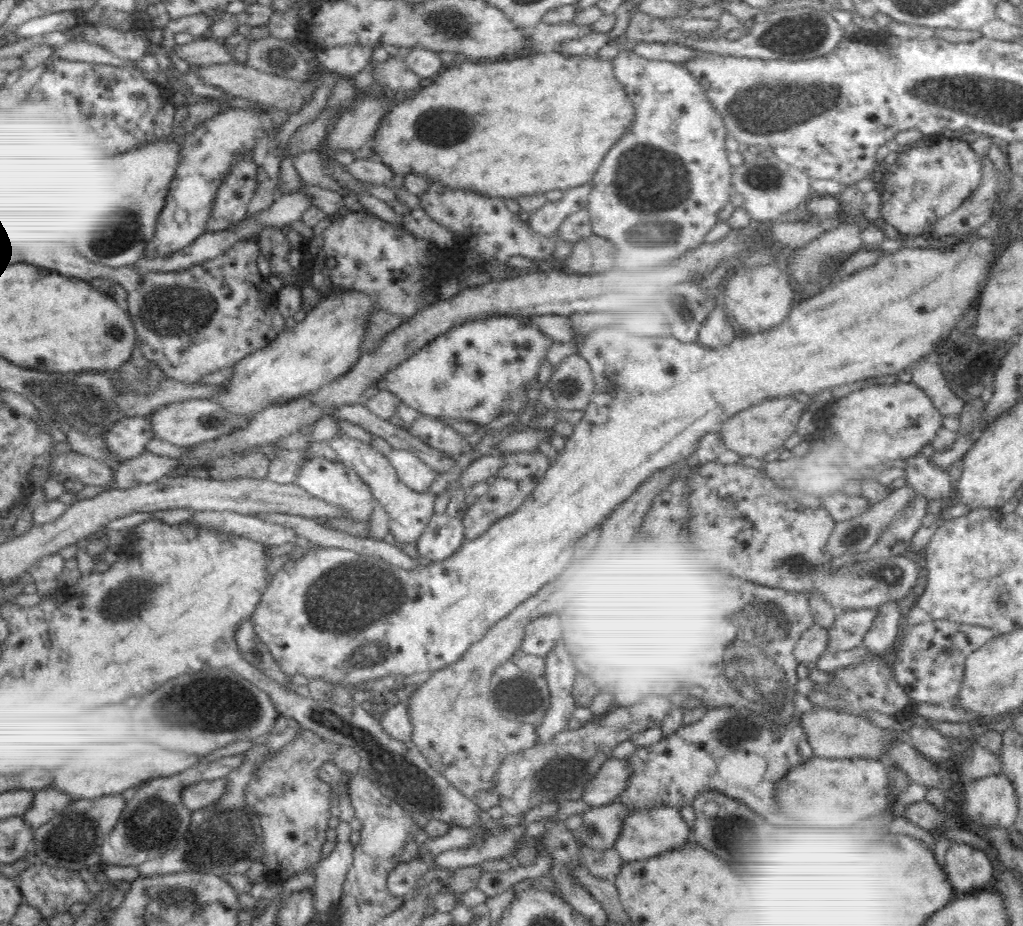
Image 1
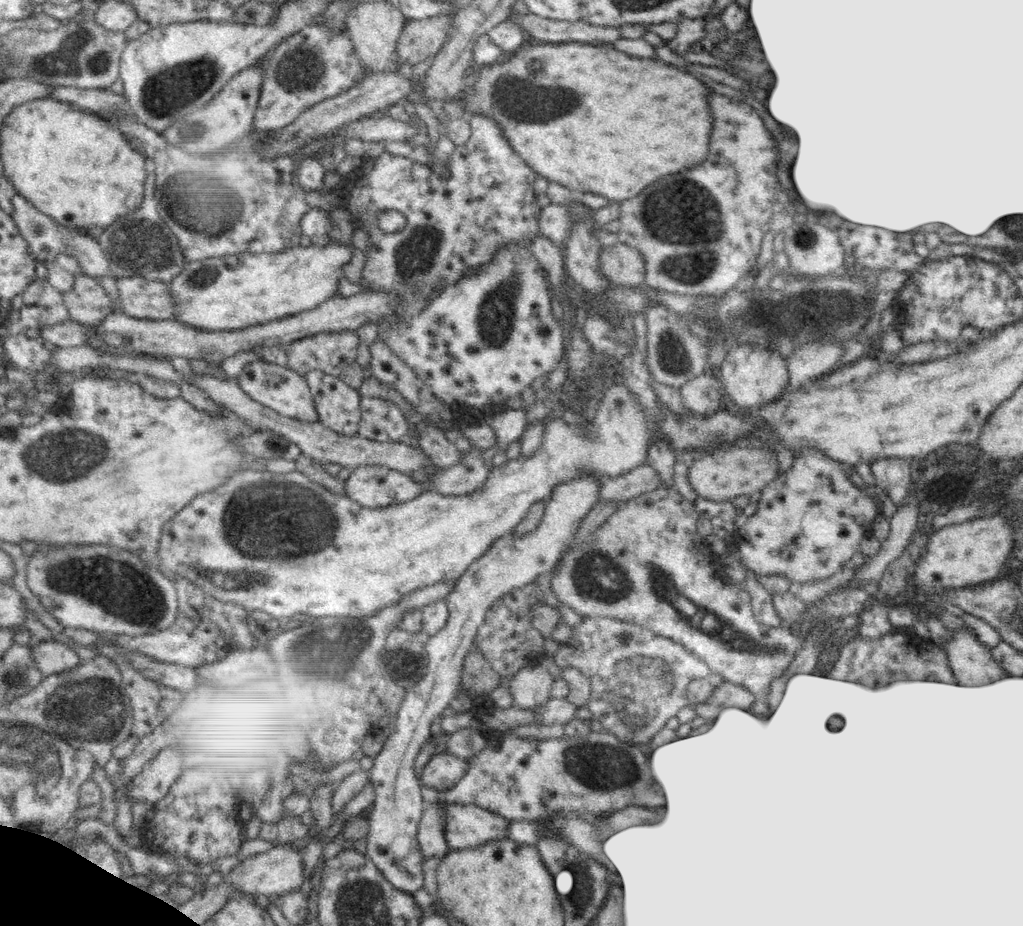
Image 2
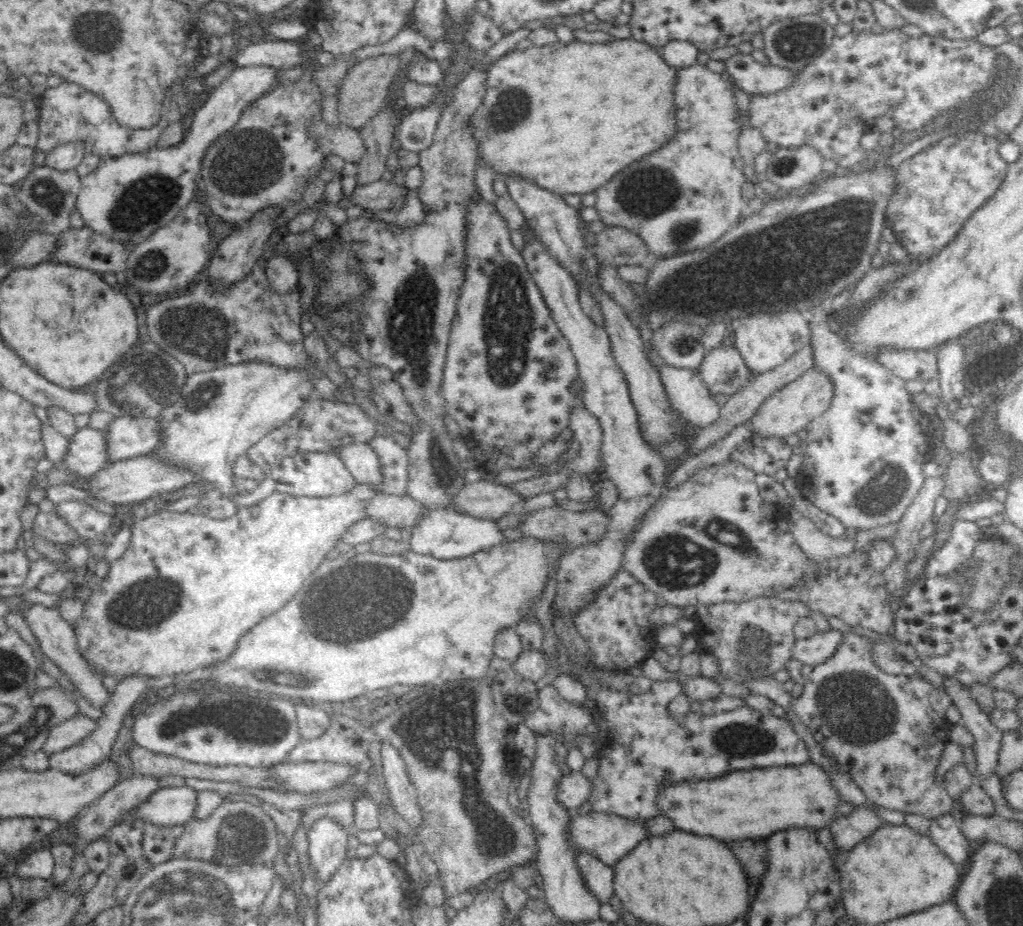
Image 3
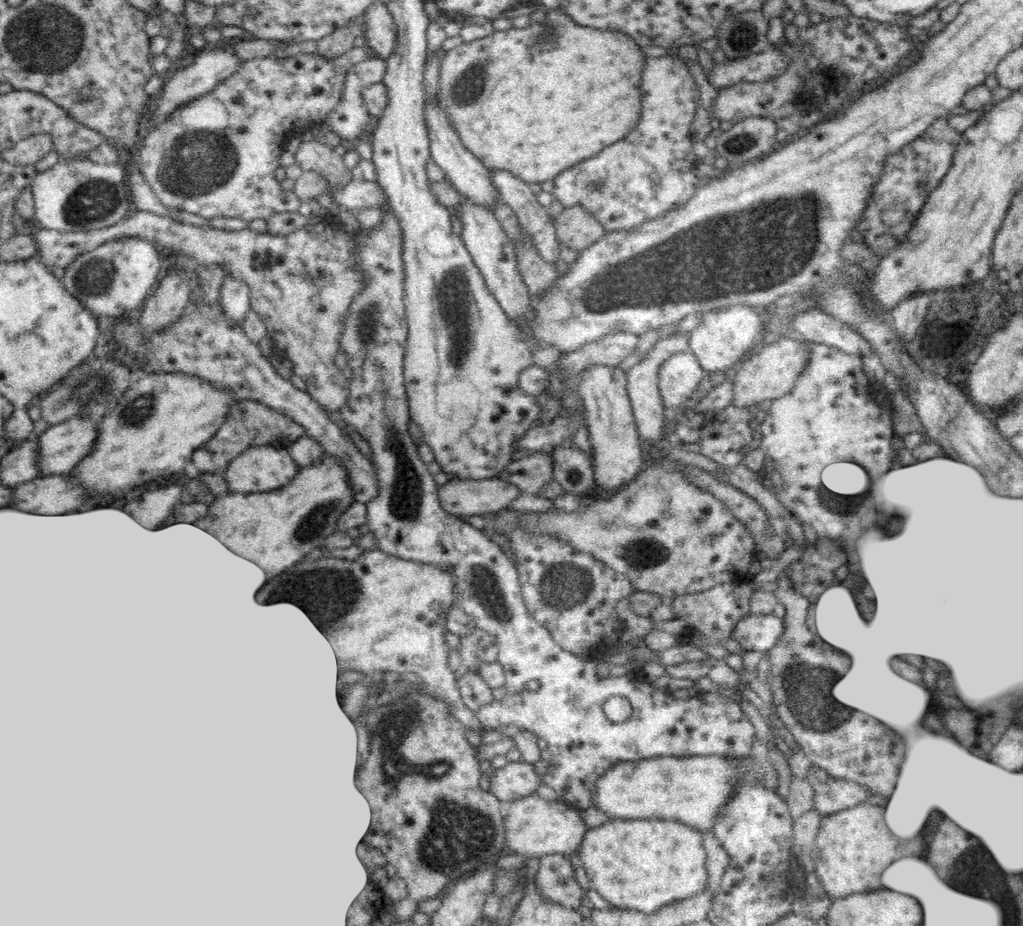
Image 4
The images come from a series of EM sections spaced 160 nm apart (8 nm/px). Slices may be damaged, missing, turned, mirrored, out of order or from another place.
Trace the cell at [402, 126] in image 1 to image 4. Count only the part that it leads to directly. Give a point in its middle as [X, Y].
[537, 100]

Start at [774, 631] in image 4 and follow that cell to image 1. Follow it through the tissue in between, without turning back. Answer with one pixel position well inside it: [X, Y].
[848, 629]

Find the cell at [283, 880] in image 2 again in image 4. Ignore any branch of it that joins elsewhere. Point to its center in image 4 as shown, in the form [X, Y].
[461, 910]

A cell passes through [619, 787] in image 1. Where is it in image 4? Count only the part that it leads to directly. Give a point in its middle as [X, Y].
[518, 780]

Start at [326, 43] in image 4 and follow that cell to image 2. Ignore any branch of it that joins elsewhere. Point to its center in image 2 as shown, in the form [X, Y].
[420, 40]

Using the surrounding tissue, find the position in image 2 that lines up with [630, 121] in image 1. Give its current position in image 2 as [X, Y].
[683, 146]

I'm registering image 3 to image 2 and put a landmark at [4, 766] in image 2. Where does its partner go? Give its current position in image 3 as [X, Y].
[169, 916]

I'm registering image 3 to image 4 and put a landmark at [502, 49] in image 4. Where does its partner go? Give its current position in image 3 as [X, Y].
[560, 59]

